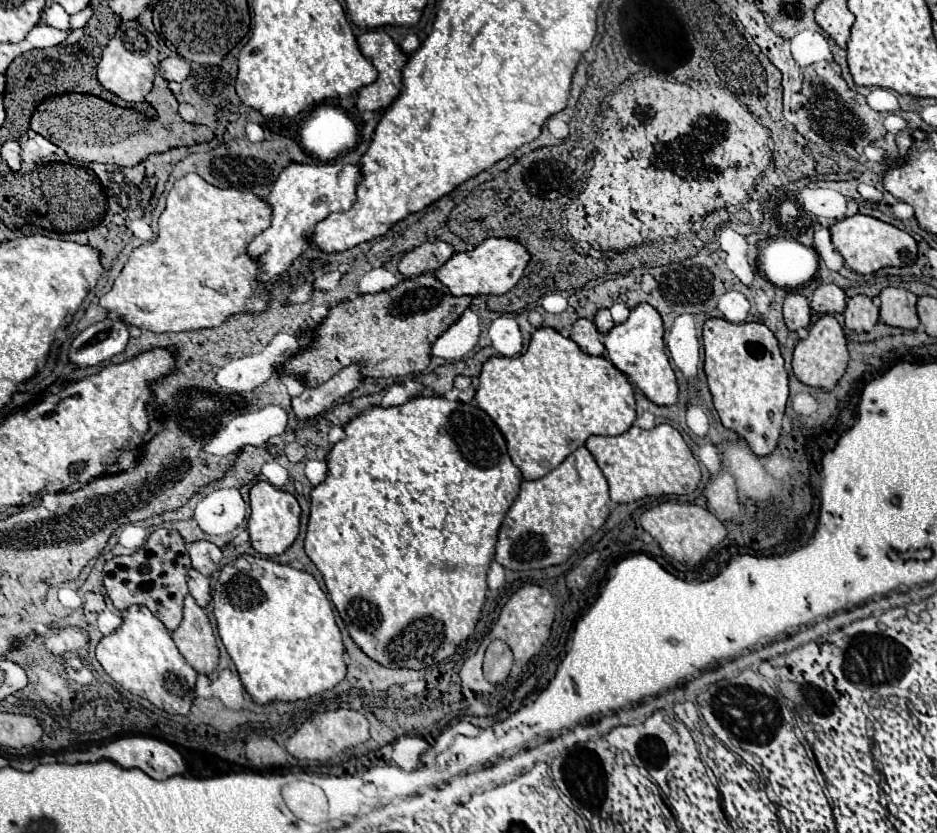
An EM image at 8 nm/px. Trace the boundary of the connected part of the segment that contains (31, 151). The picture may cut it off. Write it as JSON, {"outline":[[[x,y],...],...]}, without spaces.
{"outline":[[[37,134],[29,139],[21,150],[21,158],[26,163],[36,163],[41,159],[54,154],[58,147],[46,138]]]}

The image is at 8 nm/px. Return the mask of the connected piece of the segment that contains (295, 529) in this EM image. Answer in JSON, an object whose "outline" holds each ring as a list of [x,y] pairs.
{"outline":[[[258,481],[250,489],[250,521],[248,521],[248,533],[250,533],[250,543],[252,547],[266,555],[266,557],[276,557],[282,555],[298,537],[300,533],[300,505],[296,497],[288,491],[282,491],[268,481]]]}

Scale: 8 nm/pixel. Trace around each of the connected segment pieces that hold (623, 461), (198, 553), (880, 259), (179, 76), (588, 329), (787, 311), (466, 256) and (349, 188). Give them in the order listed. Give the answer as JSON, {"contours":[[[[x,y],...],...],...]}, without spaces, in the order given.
{"contours":[[[[668,423],[646,431],[632,425],[616,437],[592,435],[586,447],[594,455],[610,485],[610,499],[616,503],[632,503],[652,495],[690,495],[700,483],[700,465],[678,429]]],[[[196,541],[188,545],[188,553],[192,559],[192,567],[198,569],[206,577],[210,577],[218,569],[222,559],[222,551],[214,543],[208,543],[208,541]]],[[[852,215],[846,217],[842,221],[836,221],[830,227],[832,233],[832,243],[836,247],[836,251],[844,257],[846,265],[860,273],[860,275],[868,275],[874,273],[882,267],[902,267],[902,265],[910,265],[916,261],[916,241],[912,235],[908,235],[906,231],[900,231],[880,219],[874,219],[870,215]]],[[[166,57],[164,61],[160,61],[160,69],[158,73],[166,79],[166,81],[178,81],[182,83],[188,75],[190,75],[190,63],[184,57]]],[[[578,319],[572,325],[572,335],[570,337],[588,355],[602,355],[606,351],[606,347],[600,341],[600,333],[598,333],[594,321],[590,321],[590,319]]],[[[790,293],[784,299],[784,321],[790,331],[796,331],[800,327],[808,327],[810,317],[812,317],[812,309],[810,309],[810,303],[804,295]]],[[[492,237],[492,239],[486,239],[482,245],[474,247],[472,251],[454,253],[452,259],[448,259],[434,275],[456,297],[462,297],[462,295],[470,295],[470,297],[504,295],[520,281],[528,263],[530,263],[530,253],[520,241],[506,239],[506,237]]],[[[330,161],[320,165],[290,163],[274,183],[268,195],[272,205],[272,225],[258,235],[250,245],[248,253],[260,261],[260,279],[274,279],[284,273],[300,253],[310,247],[310,237],[316,231],[316,223],[326,219],[330,213],[344,213],[356,203],[356,187],[364,179],[360,165],[350,165],[342,161]]]]}

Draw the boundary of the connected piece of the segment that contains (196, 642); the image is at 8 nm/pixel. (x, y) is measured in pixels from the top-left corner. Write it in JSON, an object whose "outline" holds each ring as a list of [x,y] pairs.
{"outline":[[[192,595],[184,599],[184,619],[172,633],[182,657],[198,671],[212,673],[218,665],[218,645],[206,611]]]}

